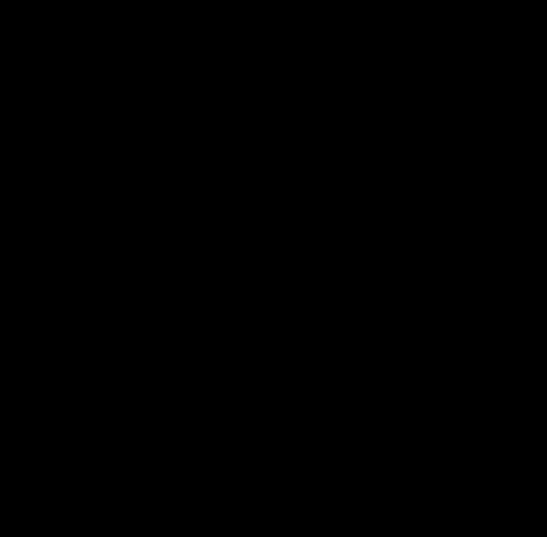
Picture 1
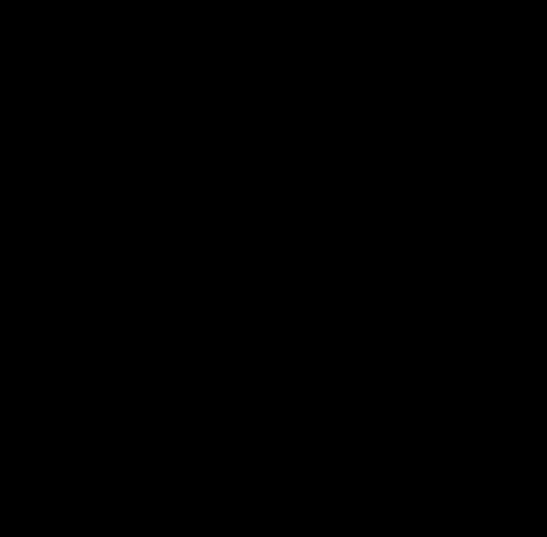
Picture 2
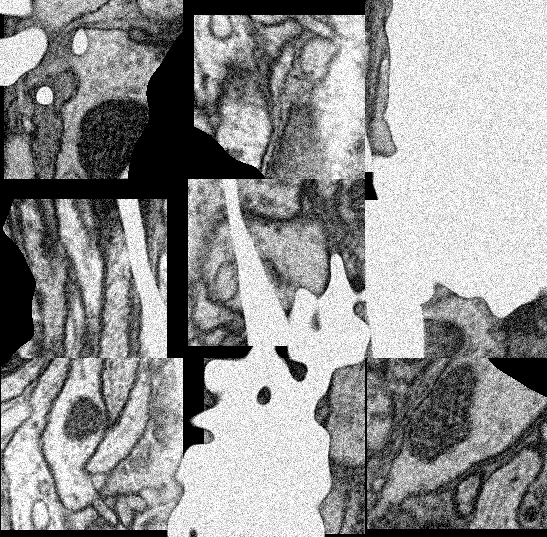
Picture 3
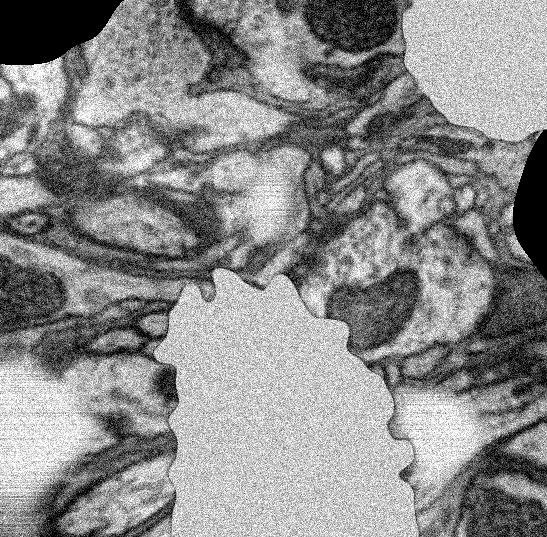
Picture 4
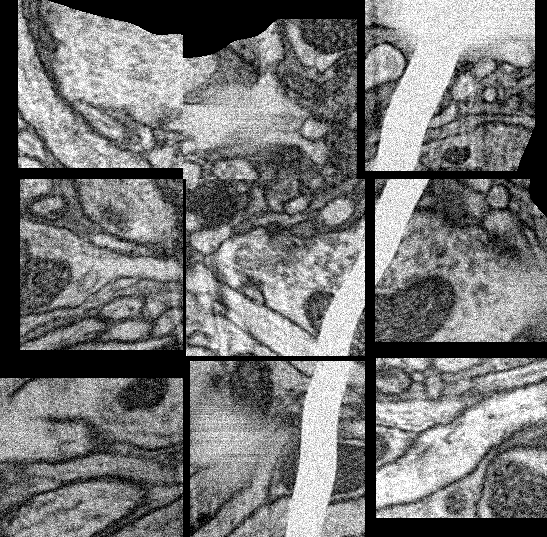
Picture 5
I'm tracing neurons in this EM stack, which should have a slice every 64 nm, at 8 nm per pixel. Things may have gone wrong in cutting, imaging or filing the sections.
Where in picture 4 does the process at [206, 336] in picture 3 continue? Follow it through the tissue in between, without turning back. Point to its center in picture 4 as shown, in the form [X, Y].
[454, 180]

